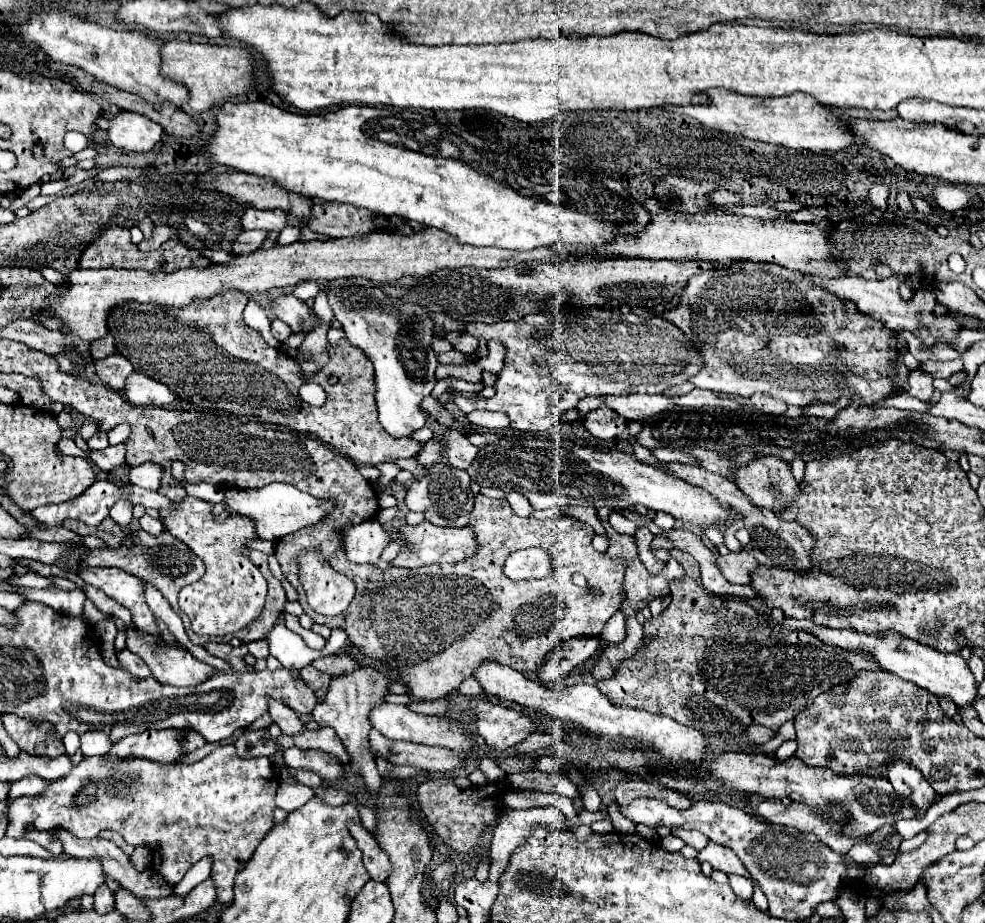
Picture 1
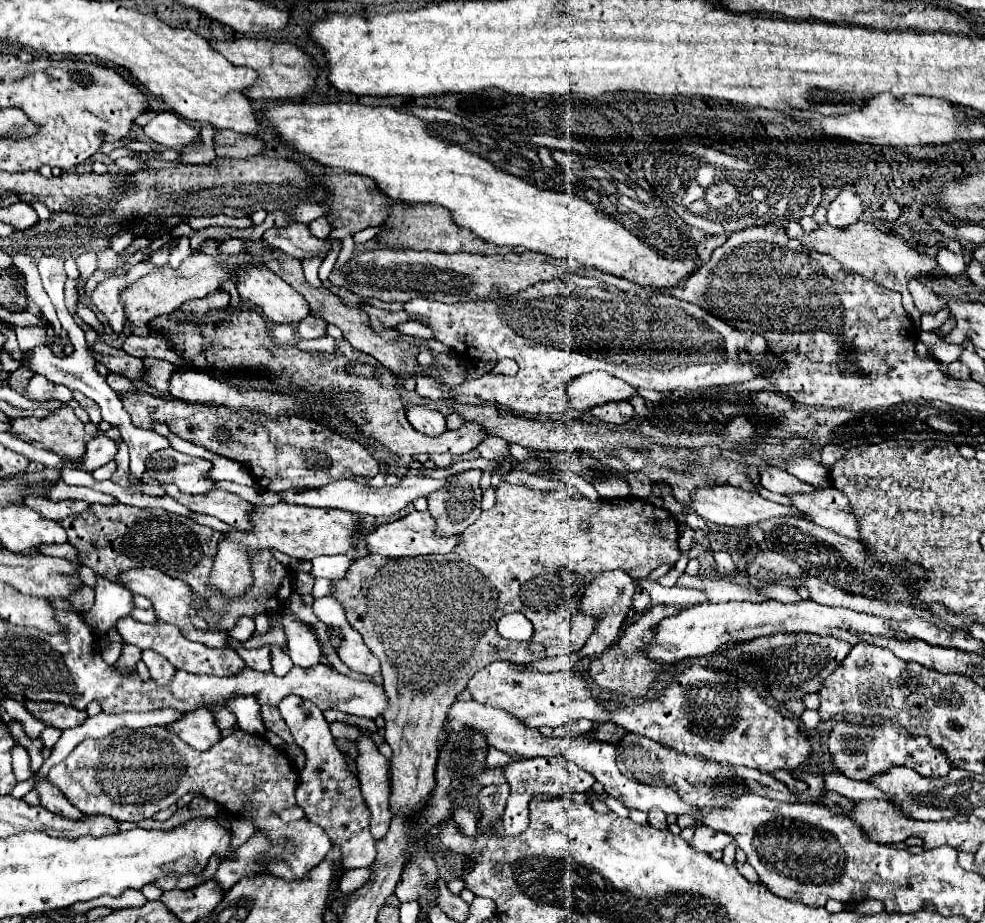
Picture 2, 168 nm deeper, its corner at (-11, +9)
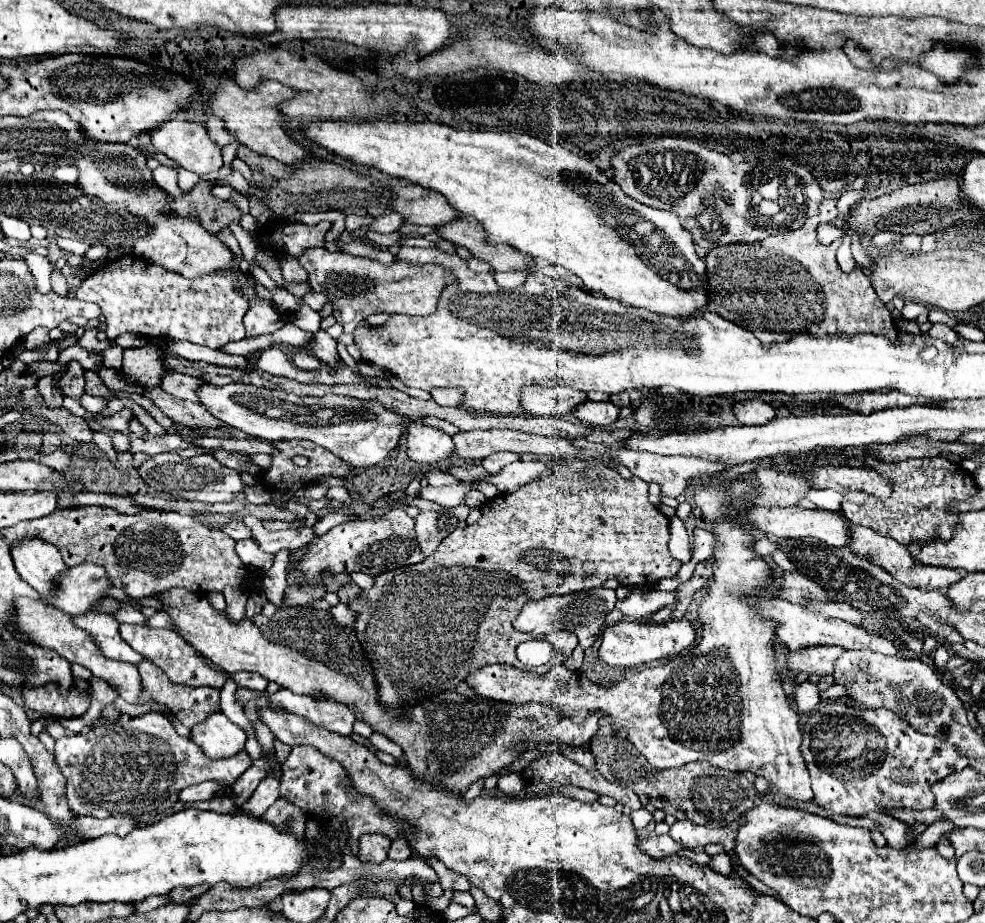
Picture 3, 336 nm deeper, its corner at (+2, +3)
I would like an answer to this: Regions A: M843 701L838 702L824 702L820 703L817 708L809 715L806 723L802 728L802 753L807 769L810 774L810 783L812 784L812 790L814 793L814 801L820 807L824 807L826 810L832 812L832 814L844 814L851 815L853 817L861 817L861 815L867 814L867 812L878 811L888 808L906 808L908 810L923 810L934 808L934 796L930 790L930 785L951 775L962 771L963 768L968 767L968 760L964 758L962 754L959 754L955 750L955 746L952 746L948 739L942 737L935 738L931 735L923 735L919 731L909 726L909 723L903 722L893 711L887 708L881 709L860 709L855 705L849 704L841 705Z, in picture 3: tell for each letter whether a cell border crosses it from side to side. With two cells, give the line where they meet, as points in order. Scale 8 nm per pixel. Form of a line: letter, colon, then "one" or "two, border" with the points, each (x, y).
A: one

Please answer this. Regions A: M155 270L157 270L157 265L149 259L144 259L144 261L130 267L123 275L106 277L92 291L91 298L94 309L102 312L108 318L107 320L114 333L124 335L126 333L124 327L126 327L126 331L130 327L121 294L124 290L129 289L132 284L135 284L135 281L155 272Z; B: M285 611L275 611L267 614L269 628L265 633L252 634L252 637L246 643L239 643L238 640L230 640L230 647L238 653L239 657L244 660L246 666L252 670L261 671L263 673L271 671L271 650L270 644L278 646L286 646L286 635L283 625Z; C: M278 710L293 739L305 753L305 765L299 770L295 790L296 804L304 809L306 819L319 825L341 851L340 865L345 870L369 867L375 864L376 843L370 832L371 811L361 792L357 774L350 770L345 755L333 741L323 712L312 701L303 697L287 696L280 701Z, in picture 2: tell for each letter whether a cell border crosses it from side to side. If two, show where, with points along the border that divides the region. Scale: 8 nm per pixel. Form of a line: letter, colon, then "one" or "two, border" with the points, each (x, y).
A: one
B: two, border (240, 646), (245, 648), (258, 648), (266, 644), (268, 646)
C: one

